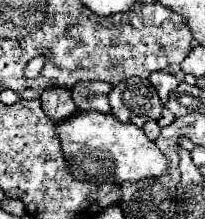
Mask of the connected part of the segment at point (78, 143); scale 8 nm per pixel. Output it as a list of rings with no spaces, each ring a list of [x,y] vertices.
[[[81,111],[69,121],[57,125],[61,139],[61,151],[67,157],[67,165],[75,179],[101,183],[123,183],[141,181],[147,177],[161,177],[169,169],[169,159],[159,151],[155,141],[151,141],[143,127],[133,123],[121,123],[113,115],[103,115],[97,111]]]

